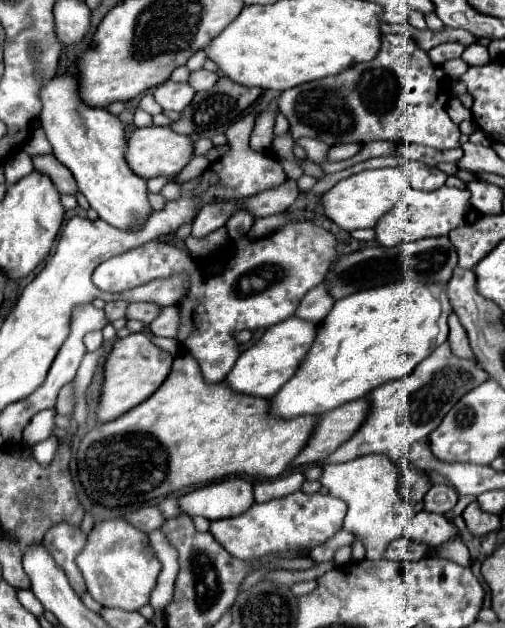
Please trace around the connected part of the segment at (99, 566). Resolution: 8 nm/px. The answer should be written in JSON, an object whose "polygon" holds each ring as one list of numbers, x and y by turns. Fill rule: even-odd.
{"polygon":[[124,519,96,523,88,533,84,549,76,557,76,565,82,571,88,593,100,605,124,611,138,611,140,607,148,605,160,573,160,561,154,555,148,535,128,525]]}

